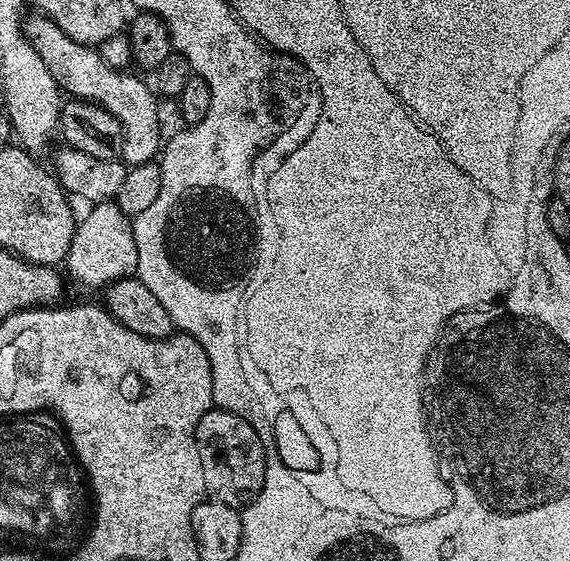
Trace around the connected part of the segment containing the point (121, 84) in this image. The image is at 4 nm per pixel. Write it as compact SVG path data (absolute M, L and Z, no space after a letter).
M29 15L24 21L24 33L34 50L38 50L42 62L46 62L46 70L50 70L61 93L97 104L122 126L124 141L120 155L124 164L151 164L157 159L162 148L160 108L156 105L157 93L151 87L148 89L138 77L119 72L114 65L107 64L93 45L74 42L70 34L62 34L62 30L58 30L56 23L48 16Z

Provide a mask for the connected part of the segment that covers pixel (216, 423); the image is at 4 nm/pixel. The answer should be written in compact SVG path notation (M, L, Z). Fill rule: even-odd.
M211 408L199 419L195 440L202 458L205 495L237 510L255 501L265 481L265 450L250 422L233 412Z

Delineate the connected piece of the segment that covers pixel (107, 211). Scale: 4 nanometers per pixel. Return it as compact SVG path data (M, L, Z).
M115 202L93 203L88 210L88 216L81 215L74 230L66 261L67 275L84 288L103 290L115 280L133 275L138 266L138 246L134 246L132 220Z

